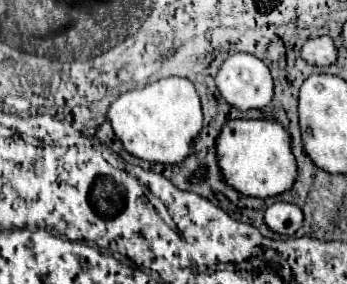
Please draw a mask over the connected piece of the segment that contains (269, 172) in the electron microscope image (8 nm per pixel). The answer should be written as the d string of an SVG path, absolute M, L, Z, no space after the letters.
M236 119L236 121L228 121L220 135L216 137L216 159L218 159L218 167L226 179L226 185L236 189L238 193L246 195L246 197L258 197L258 199L266 199L266 197L274 197L280 195L284 191L288 191L298 175L296 171L296 161L294 155L290 151L290 135L286 135L286 129L280 123L270 123L268 119Z

